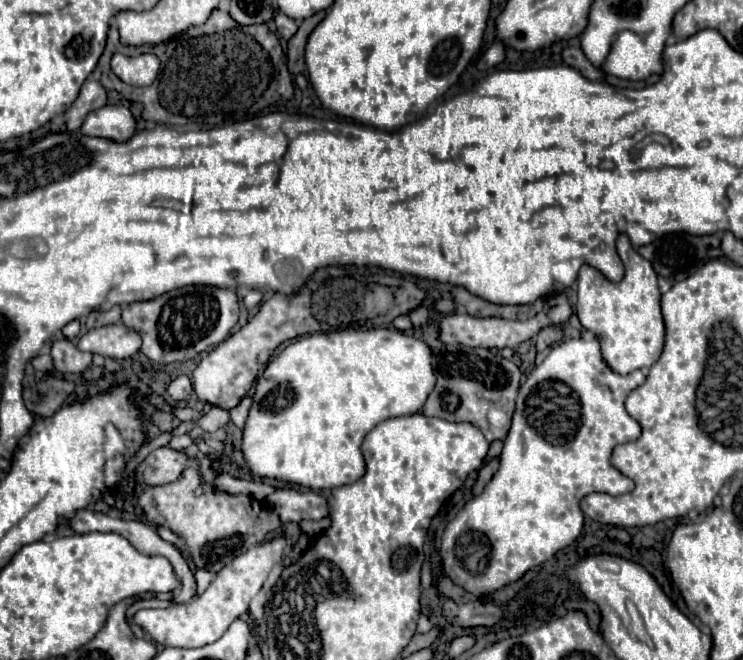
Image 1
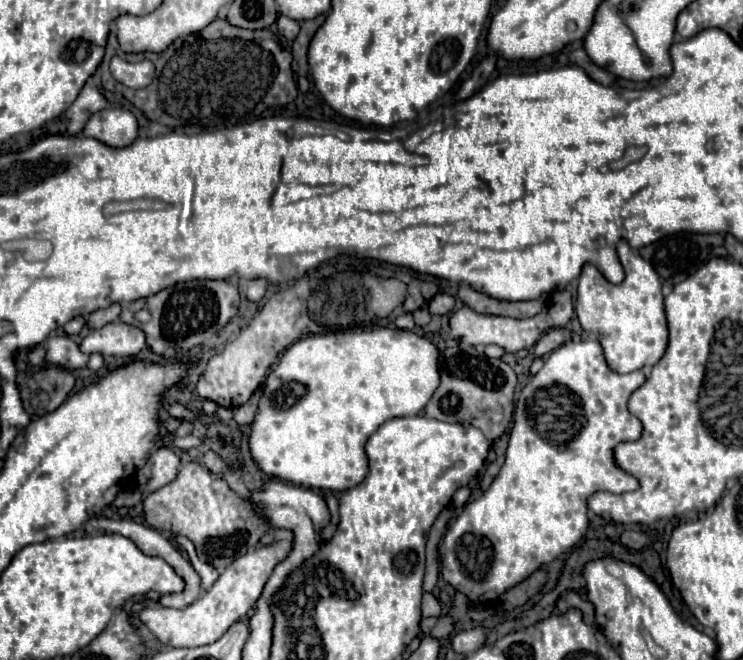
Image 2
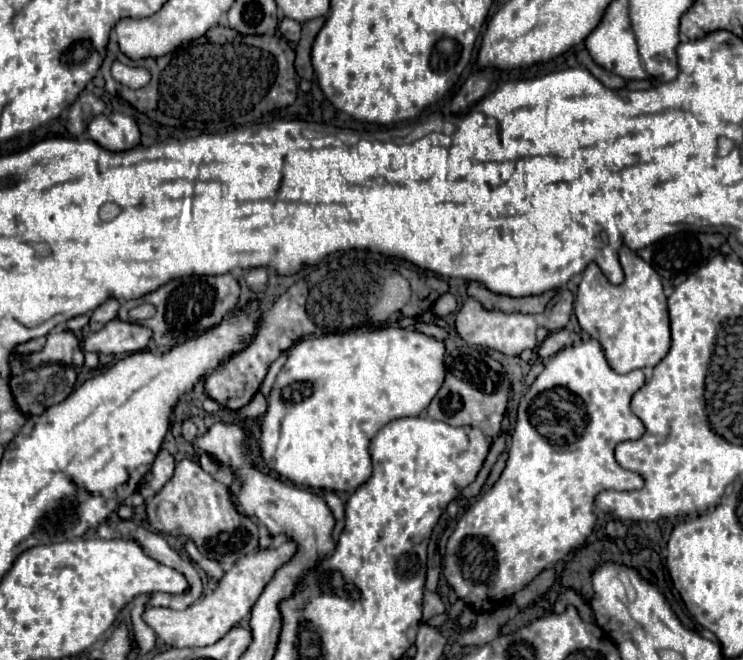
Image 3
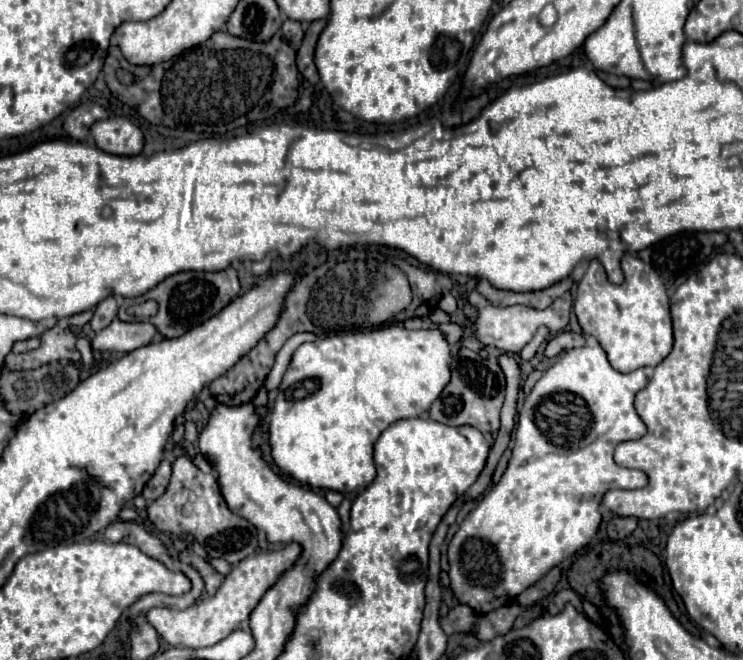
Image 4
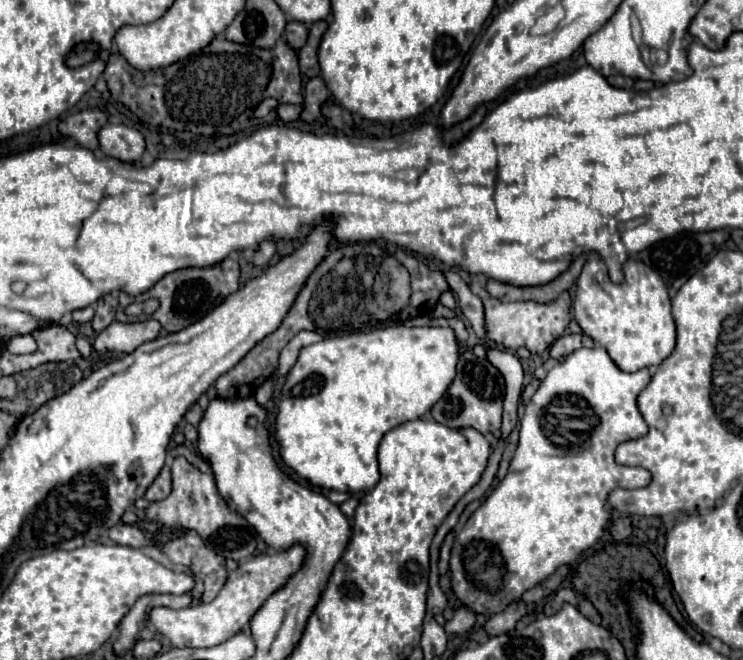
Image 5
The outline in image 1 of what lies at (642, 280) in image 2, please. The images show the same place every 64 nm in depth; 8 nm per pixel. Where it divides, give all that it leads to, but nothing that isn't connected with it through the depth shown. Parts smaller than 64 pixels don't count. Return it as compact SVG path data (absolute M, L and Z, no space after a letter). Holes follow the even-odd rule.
M626 234L616 240L618 254L624 262L626 274L620 282L610 282L596 268L584 264L578 272L578 302L576 314L586 330L592 330L602 348L604 362L616 374L652 366L664 348L664 320L660 312L660 290L652 264L642 258L630 244Z

